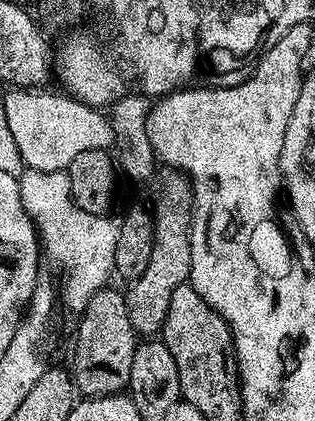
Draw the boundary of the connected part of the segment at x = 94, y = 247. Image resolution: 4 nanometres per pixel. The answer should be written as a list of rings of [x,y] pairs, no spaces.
[[[26,168],[18,176],[20,186],[20,202],[24,210],[34,219],[35,225],[40,229],[40,240],[43,245],[50,247],[50,252],[54,255],[54,260],[62,268],[70,268],[66,272],[66,300],[75,310],[86,307],[87,300],[90,299],[96,290],[107,287],[111,283],[110,276],[115,275],[114,263],[116,262],[116,237],[120,235],[118,220],[113,215],[107,214],[97,216],[88,214],[88,210],[80,210],[72,198],[70,189],[70,178],[65,171],[45,172],[35,168]]]

